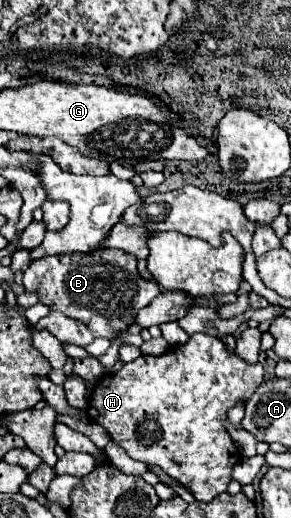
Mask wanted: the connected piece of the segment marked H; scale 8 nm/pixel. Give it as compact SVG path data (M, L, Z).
M198 333L190 335L186 345L172 347L160 357L140 355L116 373L104 375L92 391L88 417L102 425L112 443L122 447L132 459L160 467L164 473L186 485L198 501L212 501L226 491L232 467L242 459L240 449L224 427L226 415L240 401L248 401L262 383L264 367L260 363L248 363L234 349L228 349L222 339Z

